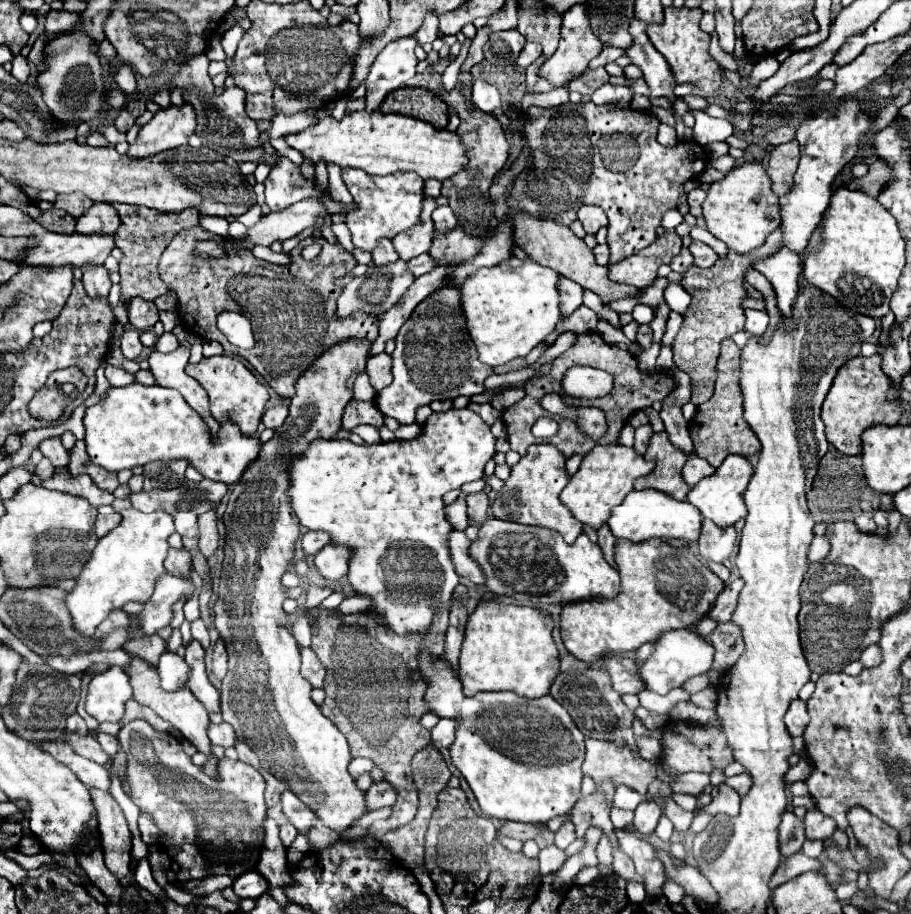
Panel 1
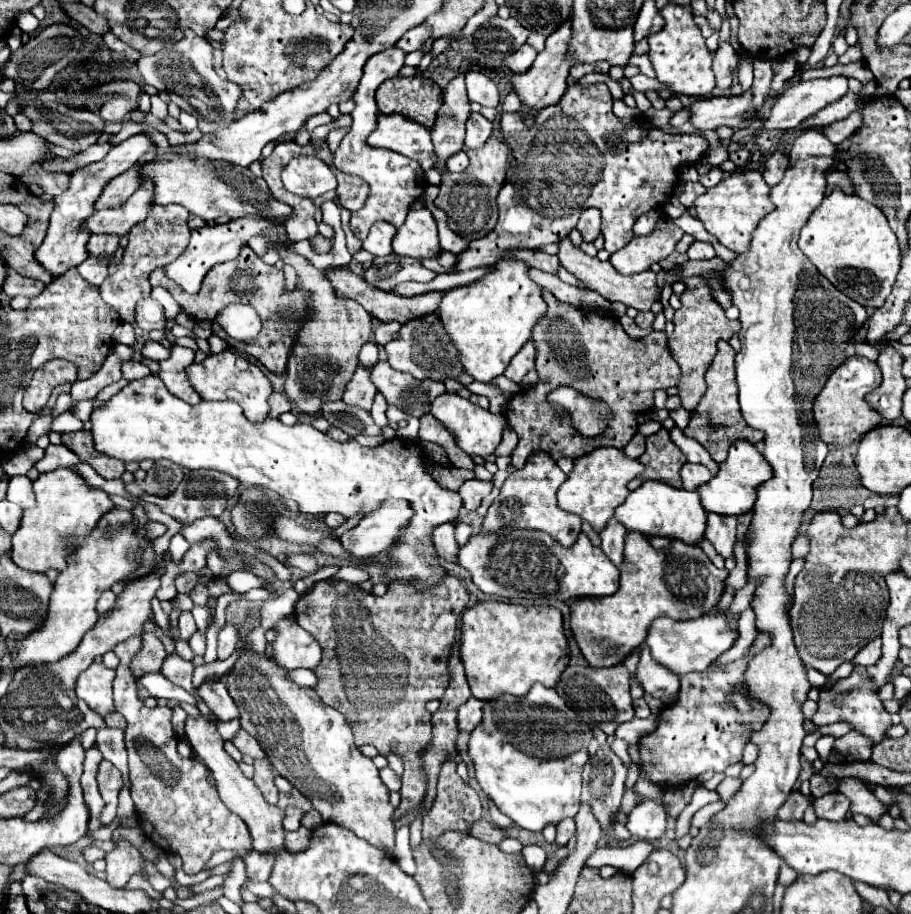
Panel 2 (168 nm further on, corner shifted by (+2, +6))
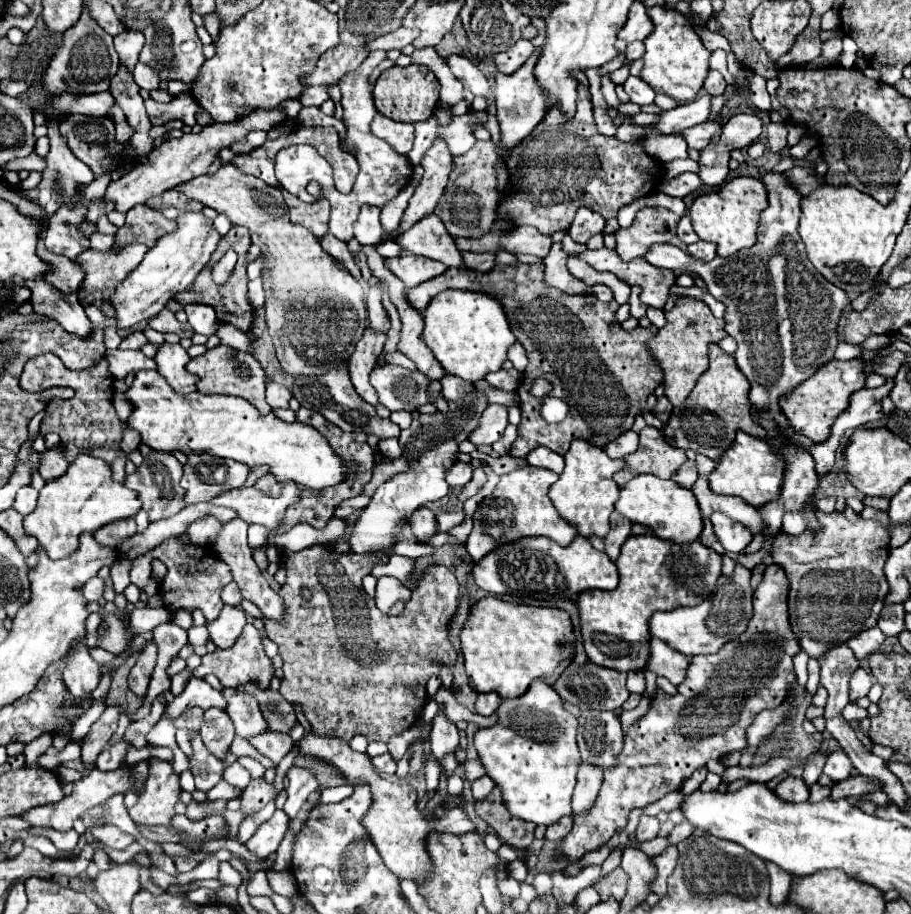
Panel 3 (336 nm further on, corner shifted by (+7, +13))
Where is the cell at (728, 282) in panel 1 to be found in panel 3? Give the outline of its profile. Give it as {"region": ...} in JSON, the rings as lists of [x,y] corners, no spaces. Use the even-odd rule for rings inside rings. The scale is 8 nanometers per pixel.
{"region":[[[679,297],[675,307],[665,313],[667,325],[657,331],[653,339],[647,341],[647,347],[663,371],[663,387],[665,397],[673,405],[681,405],[691,389],[697,385],[697,379],[707,371],[707,347],[711,343],[719,343],[727,337],[725,321],[713,317],[711,309],[693,297]]]}

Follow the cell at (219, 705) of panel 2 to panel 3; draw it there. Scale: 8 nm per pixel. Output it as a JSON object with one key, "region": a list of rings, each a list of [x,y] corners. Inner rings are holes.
{"region":[[[223,689],[223,695],[227,697],[227,715],[231,717],[235,725],[235,735],[249,739],[253,735],[259,735],[267,731],[267,721],[261,715],[259,701],[247,693],[247,691],[237,691],[237,689]]]}

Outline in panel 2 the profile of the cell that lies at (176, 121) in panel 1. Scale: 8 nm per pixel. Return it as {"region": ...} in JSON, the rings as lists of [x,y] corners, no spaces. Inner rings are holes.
{"region":[[[140,132],[136,136],[130,136],[128,140],[124,140],[122,144],[114,146],[104,160],[100,162],[94,162],[86,168],[80,168],[72,174],[72,182],[70,182],[70,188],[56,196],[54,198],[54,212],[52,212],[52,218],[50,218],[50,226],[48,226],[48,232],[46,232],[46,238],[44,242],[40,244],[40,248],[36,250],[36,260],[48,270],[52,272],[54,278],[62,276],[66,270],[82,264],[88,254],[86,254],[86,242],[90,238],[90,234],[78,230],[78,226],[90,218],[90,214],[94,214],[94,202],[98,200],[98,194],[102,192],[102,186],[112,180],[114,176],[130,170],[146,152],[152,152],[152,150],[158,150],[156,142],[146,134],[146,132]]]}

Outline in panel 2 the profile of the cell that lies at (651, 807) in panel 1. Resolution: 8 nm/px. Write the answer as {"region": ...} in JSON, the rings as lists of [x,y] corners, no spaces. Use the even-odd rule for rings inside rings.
{"region":[[[644,800],[628,816],[626,828],[640,840],[658,840],[666,832],[666,810],[660,802]]]}

